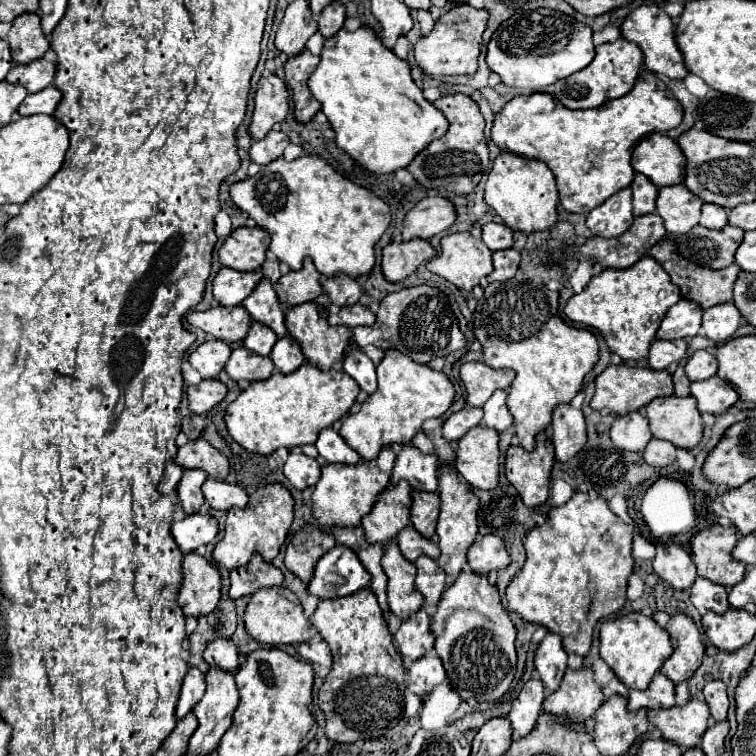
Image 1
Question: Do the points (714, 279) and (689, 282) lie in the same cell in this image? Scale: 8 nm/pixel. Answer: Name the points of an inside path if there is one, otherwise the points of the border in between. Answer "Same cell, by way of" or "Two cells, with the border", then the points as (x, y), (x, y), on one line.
Same cell, by way of (700, 280)

